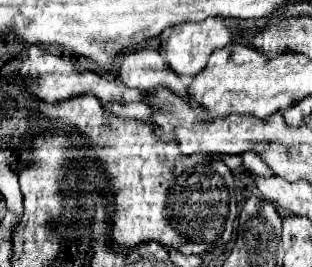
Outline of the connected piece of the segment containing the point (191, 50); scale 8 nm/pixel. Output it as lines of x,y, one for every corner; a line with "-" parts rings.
222,18
178,24
172,28
164,46
166,62
176,74
196,76
200,70
204,70
210,54
230,42
232,32

